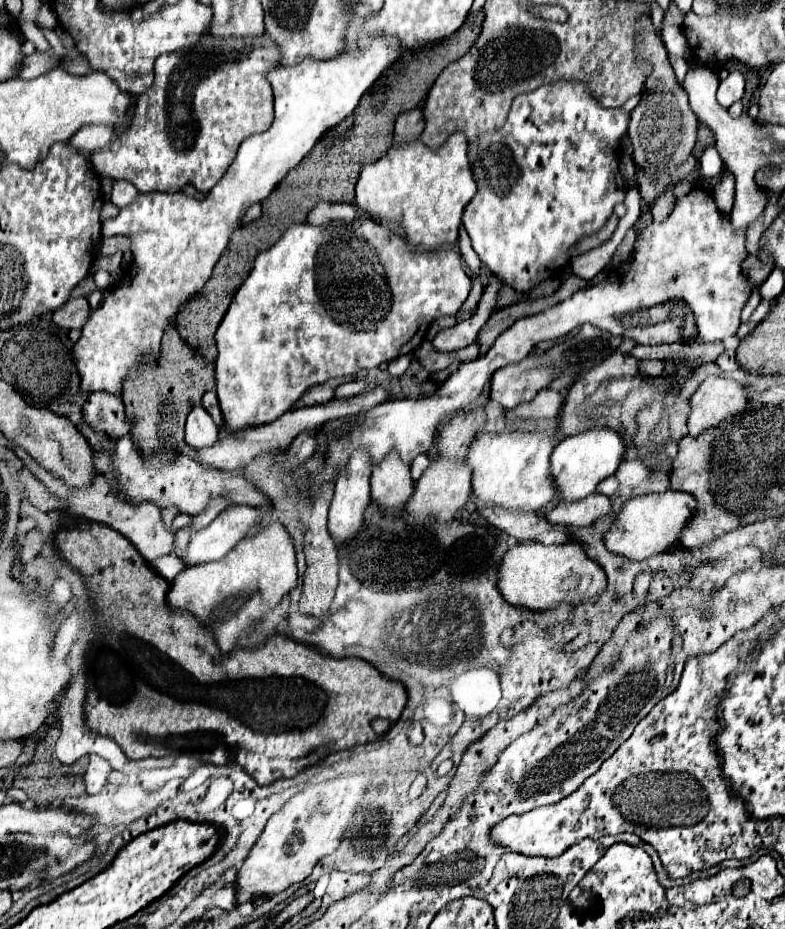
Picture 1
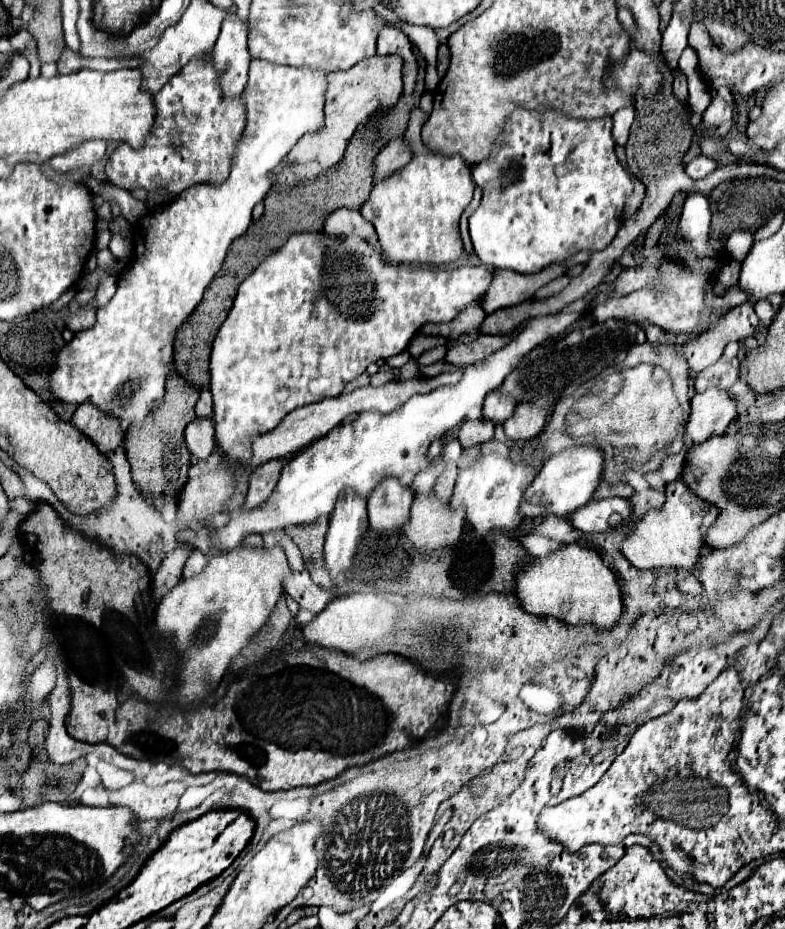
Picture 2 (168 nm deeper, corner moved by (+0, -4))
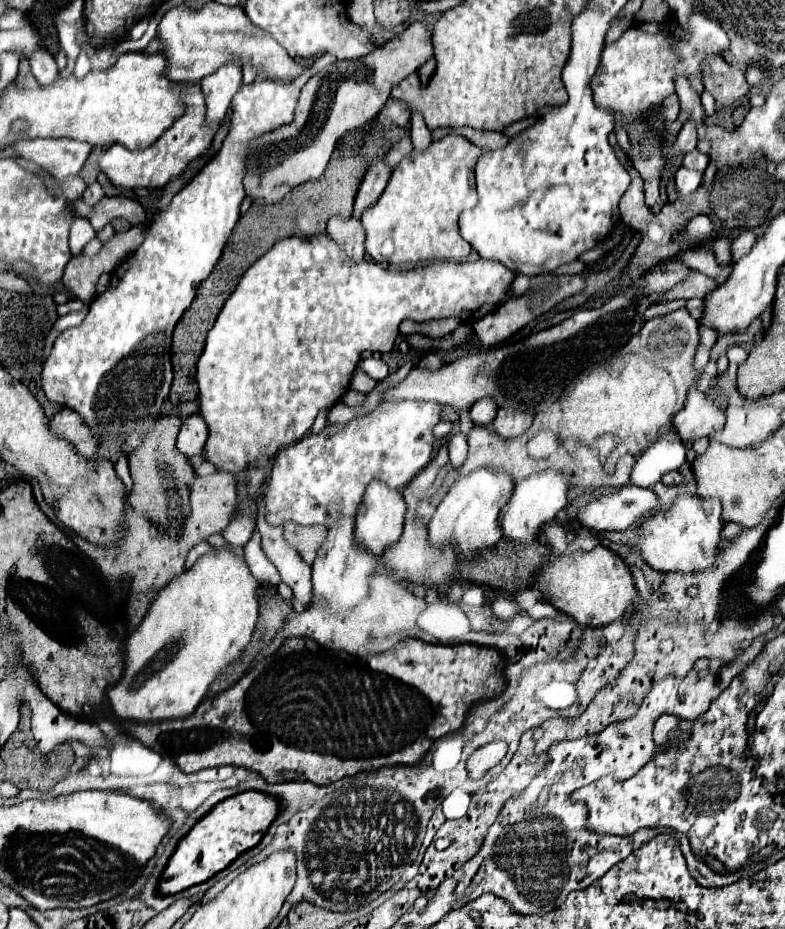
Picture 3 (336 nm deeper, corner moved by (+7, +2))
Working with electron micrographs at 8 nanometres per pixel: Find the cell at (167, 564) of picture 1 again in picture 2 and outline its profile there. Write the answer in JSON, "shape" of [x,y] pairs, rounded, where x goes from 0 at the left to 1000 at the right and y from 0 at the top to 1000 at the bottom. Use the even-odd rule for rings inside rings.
{"shape":[[[246,591],[243,597],[241,597],[241,602],[238,602],[238,606],[236,606],[236,610],[233,610],[233,623],[241,623],[241,621],[256,617],[259,610],[261,610],[261,606],[264,606],[261,595]]]}

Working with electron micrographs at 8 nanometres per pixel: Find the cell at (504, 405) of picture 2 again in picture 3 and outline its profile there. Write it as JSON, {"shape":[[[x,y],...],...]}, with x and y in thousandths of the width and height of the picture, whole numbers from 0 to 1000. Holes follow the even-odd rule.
{"shape":[[[619,427],[619,429],[606,432],[606,434],[599,438],[599,451],[601,451],[604,457],[619,460],[619,457],[624,457],[624,455],[629,453],[632,442],[634,442],[634,438],[629,436],[629,432],[627,432],[624,427]]]}

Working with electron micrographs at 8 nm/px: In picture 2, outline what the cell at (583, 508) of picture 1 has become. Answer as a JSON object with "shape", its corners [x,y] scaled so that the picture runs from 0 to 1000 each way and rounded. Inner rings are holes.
{"shape":[[[755,537],[725,554],[725,563],[740,574],[768,574],[801,559],[804,544],[799,537]]]}

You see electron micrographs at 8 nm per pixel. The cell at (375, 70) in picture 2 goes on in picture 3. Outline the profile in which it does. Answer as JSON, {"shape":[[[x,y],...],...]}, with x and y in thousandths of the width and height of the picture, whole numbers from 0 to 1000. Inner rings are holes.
{"shape":[[[540,23],[522,25],[507,40],[489,51],[479,51],[456,66],[428,66],[392,85],[382,98],[375,130],[326,147],[313,167],[311,203],[321,216],[339,221],[359,216],[375,201],[408,193],[428,152],[448,139],[471,132],[497,104],[497,96],[517,81],[530,79],[535,70],[553,61],[550,36]]]}

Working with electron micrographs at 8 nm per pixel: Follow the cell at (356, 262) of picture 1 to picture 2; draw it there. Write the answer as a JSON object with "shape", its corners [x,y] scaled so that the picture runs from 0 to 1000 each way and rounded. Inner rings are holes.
{"shape":[[[376,251],[368,255],[368,259],[343,274],[332,285],[304,307],[304,315],[297,324],[297,330],[282,350],[274,367],[271,367],[271,378],[269,378],[269,423],[271,423],[271,453],[274,453],[274,473],[284,488],[299,496],[312,496],[320,490],[320,470],[340,466],[350,462],[366,445],[373,440],[406,434],[409,429],[417,427],[429,427],[437,419],[437,414],[452,406],[457,406],[473,391],[480,391],[483,386],[496,386],[501,382],[513,380],[521,374],[521,367],[526,361],[534,356],[536,350],[541,348],[572,348],[582,337],[587,337],[597,326],[605,322],[613,322],[615,315],[620,313],[625,305],[625,292],[620,292],[618,285],[603,287],[582,287],[582,290],[554,290],[554,287],[524,287],[524,285],[501,285],[493,283],[473,262],[465,257],[450,253],[450,255],[419,255],[414,251]]]}

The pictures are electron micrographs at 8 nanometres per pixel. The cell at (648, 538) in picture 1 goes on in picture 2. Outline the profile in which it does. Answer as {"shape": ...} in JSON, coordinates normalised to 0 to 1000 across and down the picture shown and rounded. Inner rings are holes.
{"shape":[[[868,516],[850,522],[850,537],[842,548],[827,550],[817,561],[809,563],[806,572],[791,584],[791,595],[811,612],[839,612],[839,610],[883,610],[896,591],[896,574],[908,565],[916,550],[913,546],[893,539],[883,533]]]}

